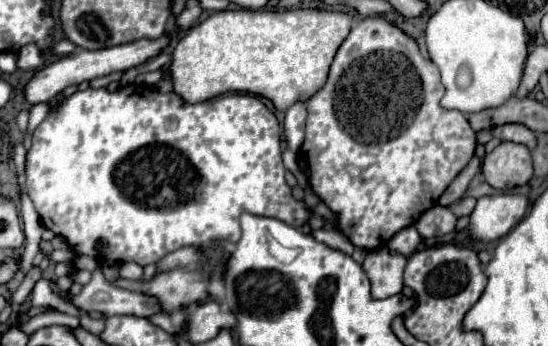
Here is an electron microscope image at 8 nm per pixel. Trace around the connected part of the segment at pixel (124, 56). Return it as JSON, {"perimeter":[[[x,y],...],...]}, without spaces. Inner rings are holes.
{"perimeter":[[[162,34],[160,38],[154,38],[154,40],[142,38],[138,42],[128,42],[128,44],[122,44],[122,46],[112,46],[112,48],[102,48],[102,50],[82,50],[82,48],[78,48],[74,54],[64,56],[64,58],[52,62],[52,64],[44,66],[42,70],[38,70],[34,74],[34,78],[30,80],[30,84],[24,88],[24,98],[30,104],[48,102],[52,96],[56,96],[58,92],[62,92],[70,84],[78,86],[84,80],[100,78],[100,76],[106,76],[110,72],[124,72],[124,70],[128,70],[132,66],[144,64],[146,60],[158,56],[168,44],[170,44],[170,34]]]}

